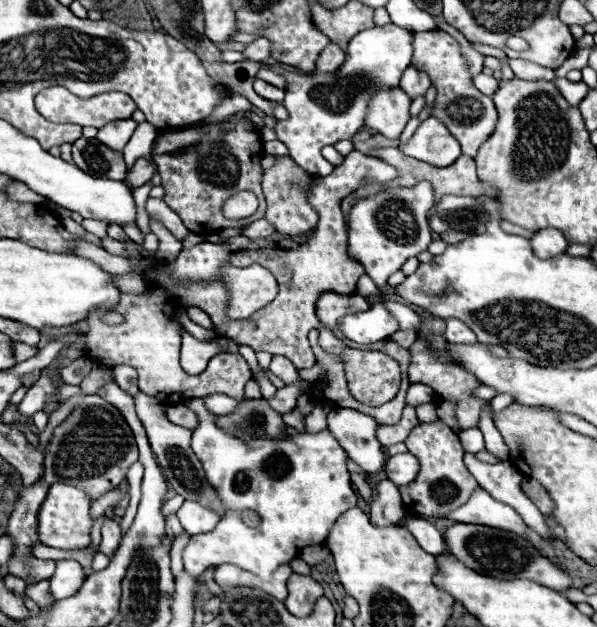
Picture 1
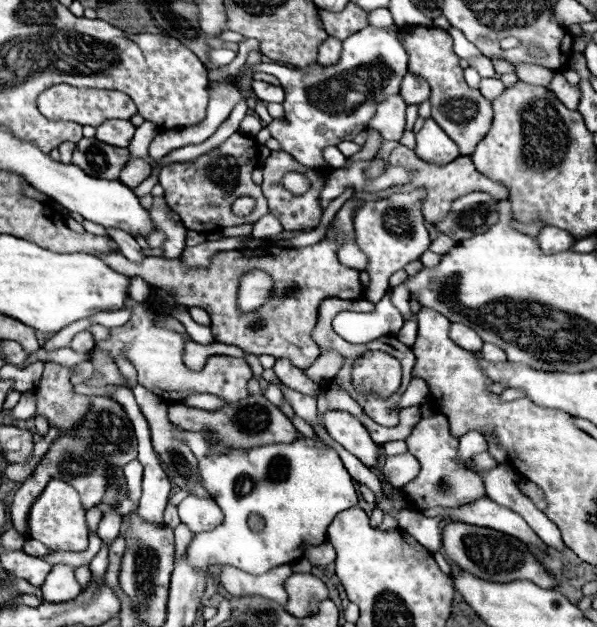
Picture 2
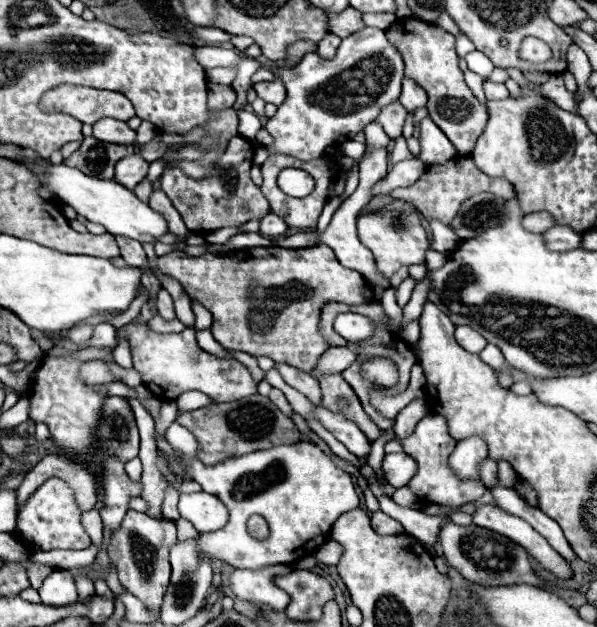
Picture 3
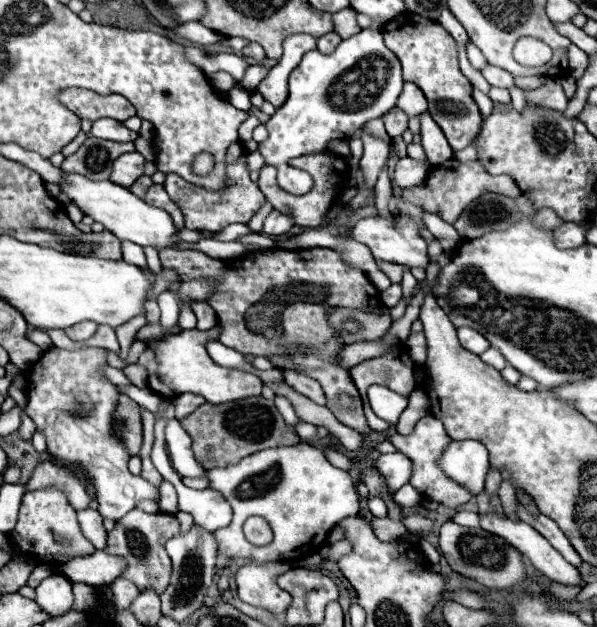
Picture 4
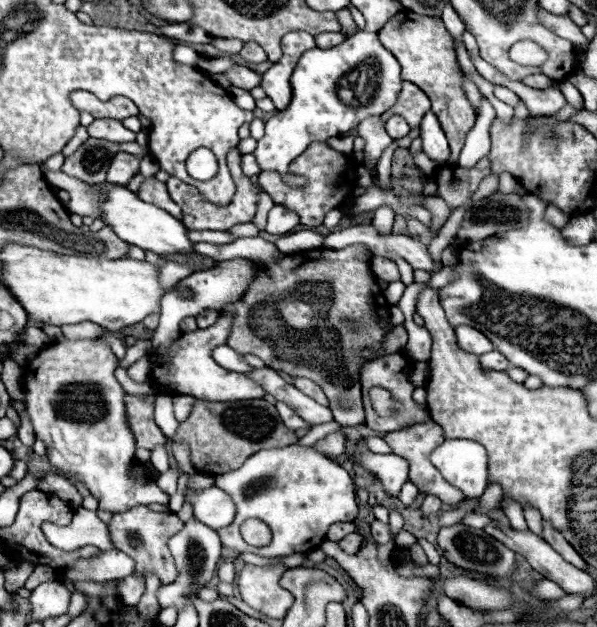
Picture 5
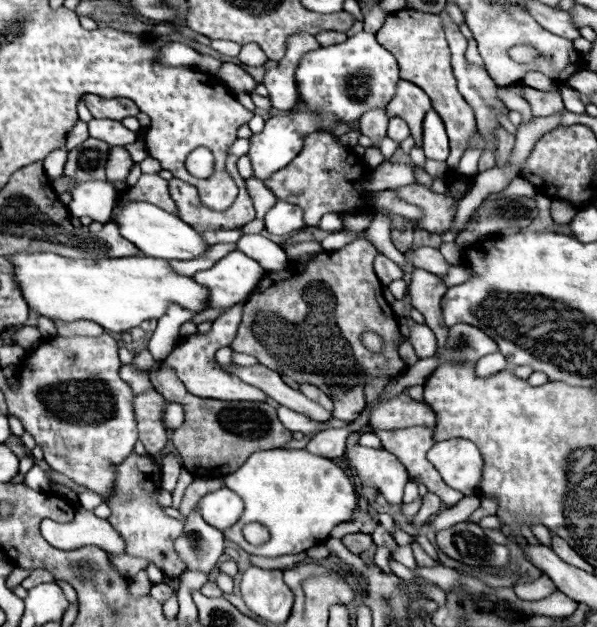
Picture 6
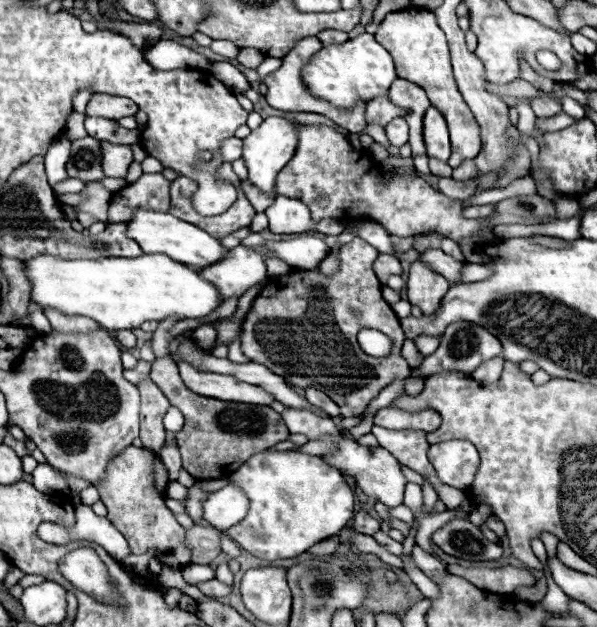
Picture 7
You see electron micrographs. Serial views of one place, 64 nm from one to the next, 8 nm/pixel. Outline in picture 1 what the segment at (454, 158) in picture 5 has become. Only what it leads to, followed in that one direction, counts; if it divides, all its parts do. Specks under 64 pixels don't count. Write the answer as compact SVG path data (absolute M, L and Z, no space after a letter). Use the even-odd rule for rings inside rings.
M442 30L414 32L412 50L412 66L426 72L432 86L436 86L432 116L444 122L448 132L460 142L464 156L476 156L480 144L492 134L496 126L496 108L492 98L484 96L478 88L474 88L468 74L468 64L458 50L458 42L450 34Z

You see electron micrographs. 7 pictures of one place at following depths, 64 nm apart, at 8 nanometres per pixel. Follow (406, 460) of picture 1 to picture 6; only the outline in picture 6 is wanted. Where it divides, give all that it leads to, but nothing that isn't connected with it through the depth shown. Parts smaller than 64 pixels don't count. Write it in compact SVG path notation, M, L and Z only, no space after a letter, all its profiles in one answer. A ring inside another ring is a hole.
M354 444L346 448L342 460L356 470L364 486L378 490L388 504L402 504L408 472L394 454Z

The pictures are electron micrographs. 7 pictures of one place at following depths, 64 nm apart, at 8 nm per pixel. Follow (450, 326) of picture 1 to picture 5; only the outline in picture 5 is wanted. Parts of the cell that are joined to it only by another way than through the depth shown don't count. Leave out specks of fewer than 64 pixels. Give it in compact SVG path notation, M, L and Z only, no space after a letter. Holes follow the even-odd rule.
M456 326L454 334L456 334L456 344L460 346L460 350L464 350L468 354L482 356L482 354L494 350L492 342L484 334L480 334L480 330L476 330L472 326Z

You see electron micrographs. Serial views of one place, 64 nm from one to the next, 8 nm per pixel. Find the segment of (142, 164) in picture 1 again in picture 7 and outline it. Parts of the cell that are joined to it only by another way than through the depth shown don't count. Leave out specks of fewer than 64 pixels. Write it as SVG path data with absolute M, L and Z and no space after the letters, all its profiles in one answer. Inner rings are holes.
M100 142L102 150L102 168L108 178L126 178L128 166L132 164L130 146L112 146L112 142Z

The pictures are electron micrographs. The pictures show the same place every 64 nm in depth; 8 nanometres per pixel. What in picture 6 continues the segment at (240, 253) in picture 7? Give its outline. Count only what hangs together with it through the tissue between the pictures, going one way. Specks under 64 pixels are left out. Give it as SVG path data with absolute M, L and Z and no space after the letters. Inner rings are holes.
M232 250L212 268L196 272L194 280L210 290L212 308L228 308L244 300L262 276L264 268L260 262L240 250Z

